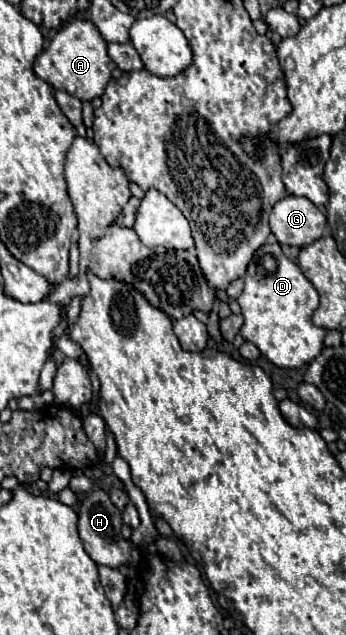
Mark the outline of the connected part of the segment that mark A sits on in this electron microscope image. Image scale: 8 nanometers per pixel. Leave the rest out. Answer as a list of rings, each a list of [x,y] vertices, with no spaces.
[[[74,19],[62,25],[50,45],[36,57],[34,73],[54,89],[66,91],[80,101],[92,101],[104,93],[104,87],[112,77],[110,65],[114,65],[114,61],[108,57],[106,41],[96,25],[86,19]]]

